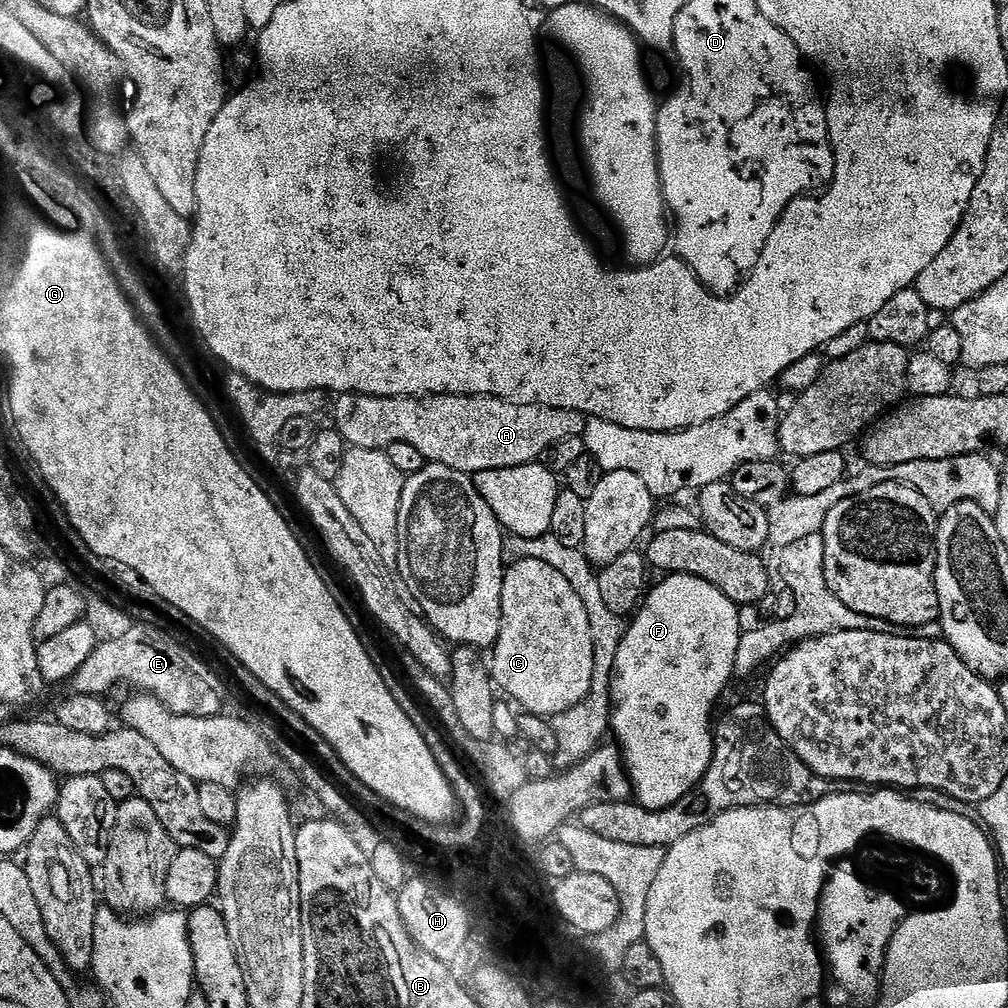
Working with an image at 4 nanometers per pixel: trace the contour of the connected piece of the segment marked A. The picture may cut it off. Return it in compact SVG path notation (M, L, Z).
M341 393L333 403L334 428L341 439L353 448L386 450L390 445L406 442L412 445L427 463L446 466L456 472L475 474L482 470L513 468L536 462L547 447L572 437L583 437L585 417L561 408L539 408L533 404L512 404L486 396L370 396Z

